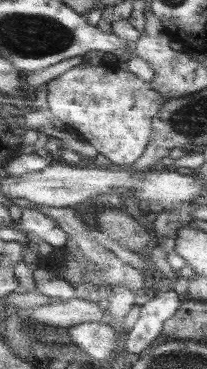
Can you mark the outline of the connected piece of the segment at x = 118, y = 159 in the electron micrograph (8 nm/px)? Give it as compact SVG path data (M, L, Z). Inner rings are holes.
M85 64L69 68L47 84L47 108L71 128L79 140L89 142L97 154L105 156L113 168L127 168L145 150L151 138L151 120L167 102L153 84L139 80L133 72L125 72L117 64Z

